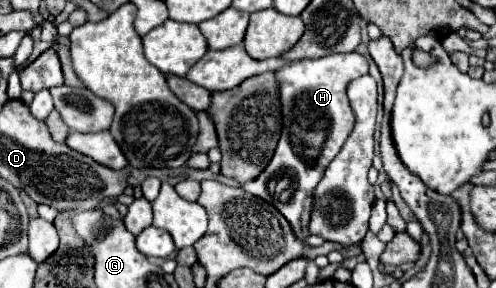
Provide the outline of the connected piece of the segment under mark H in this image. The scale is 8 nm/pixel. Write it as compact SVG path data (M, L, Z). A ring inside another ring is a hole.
M358 52L330 54L318 60L298 60L276 70L280 106L282 106L282 134L278 140L278 148L274 158L266 166L266 170L256 180L244 184L242 188L246 188L250 194L258 198L266 198L266 202L274 204L282 214L286 214L288 222L292 222L292 228L300 240L304 240L300 228L302 202L304 198L312 196L314 188L322 180L326 166L340 152L344 140L354 128L354 114L348 104L346 86L350 80L364 76L366 72L368 72L368 62ZM282 168L290 168L290 170L282 170ZM274 178L276 184L278 180L292 182L294 192L288 202L280 202L268 192L268 184Z

